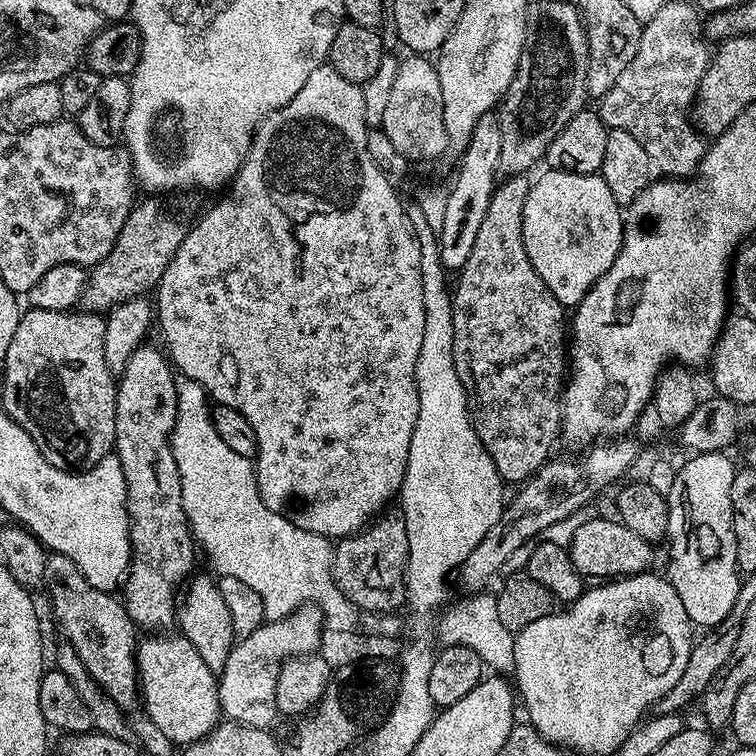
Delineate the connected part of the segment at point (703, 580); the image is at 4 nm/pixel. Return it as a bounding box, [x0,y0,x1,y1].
[666,452,742,630]

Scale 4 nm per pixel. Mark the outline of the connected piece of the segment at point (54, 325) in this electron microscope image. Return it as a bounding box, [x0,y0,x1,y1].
[3,307,117,470]

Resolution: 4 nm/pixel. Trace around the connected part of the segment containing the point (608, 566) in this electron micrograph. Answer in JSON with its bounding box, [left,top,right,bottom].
[566,519,653,578]

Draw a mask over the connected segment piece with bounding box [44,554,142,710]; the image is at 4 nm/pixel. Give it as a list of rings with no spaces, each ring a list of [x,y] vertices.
[[[49,555],[44,582],[46,593],[52,599],[52,612],[68,635],[65,636],[67,643],[82,658],[88,673],[119,708],[131,710],[135,704],[137,707],[142,700],[140,674],[136,670],[138,625],[125,610],[123,599],[90,586],[82,570],[65,556]]]

